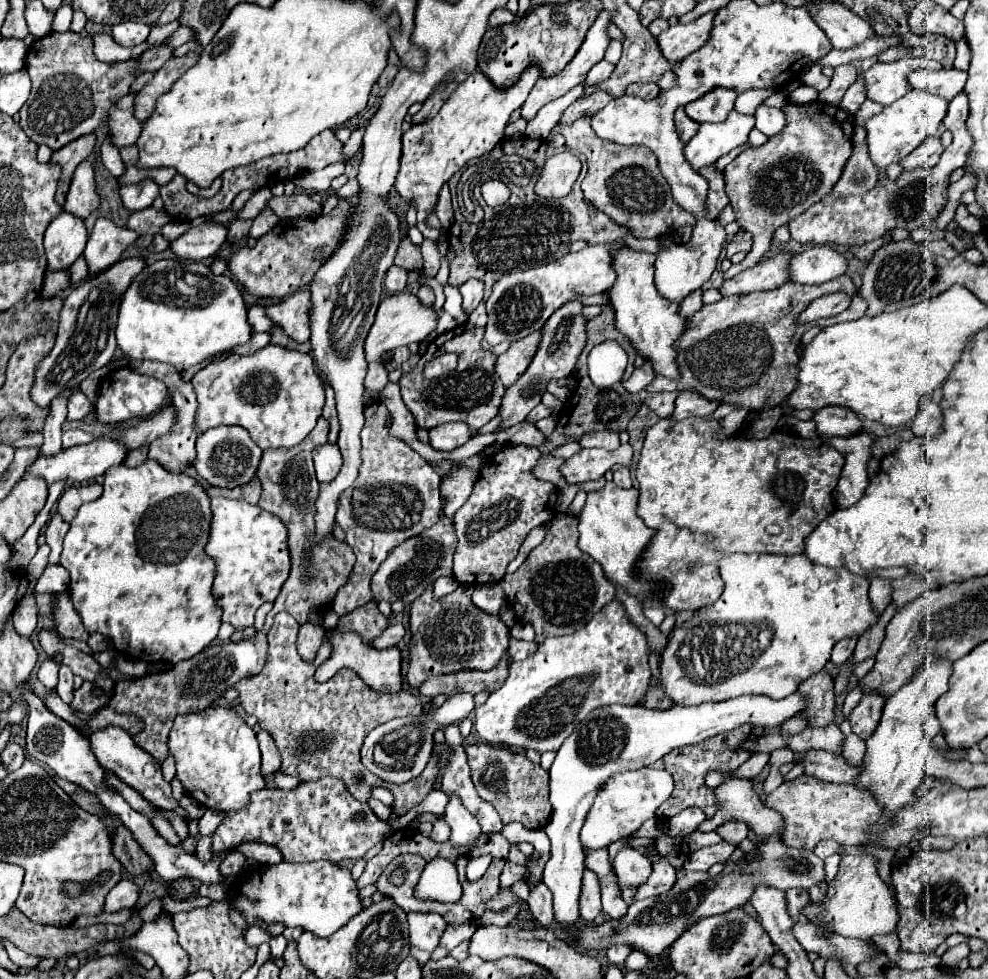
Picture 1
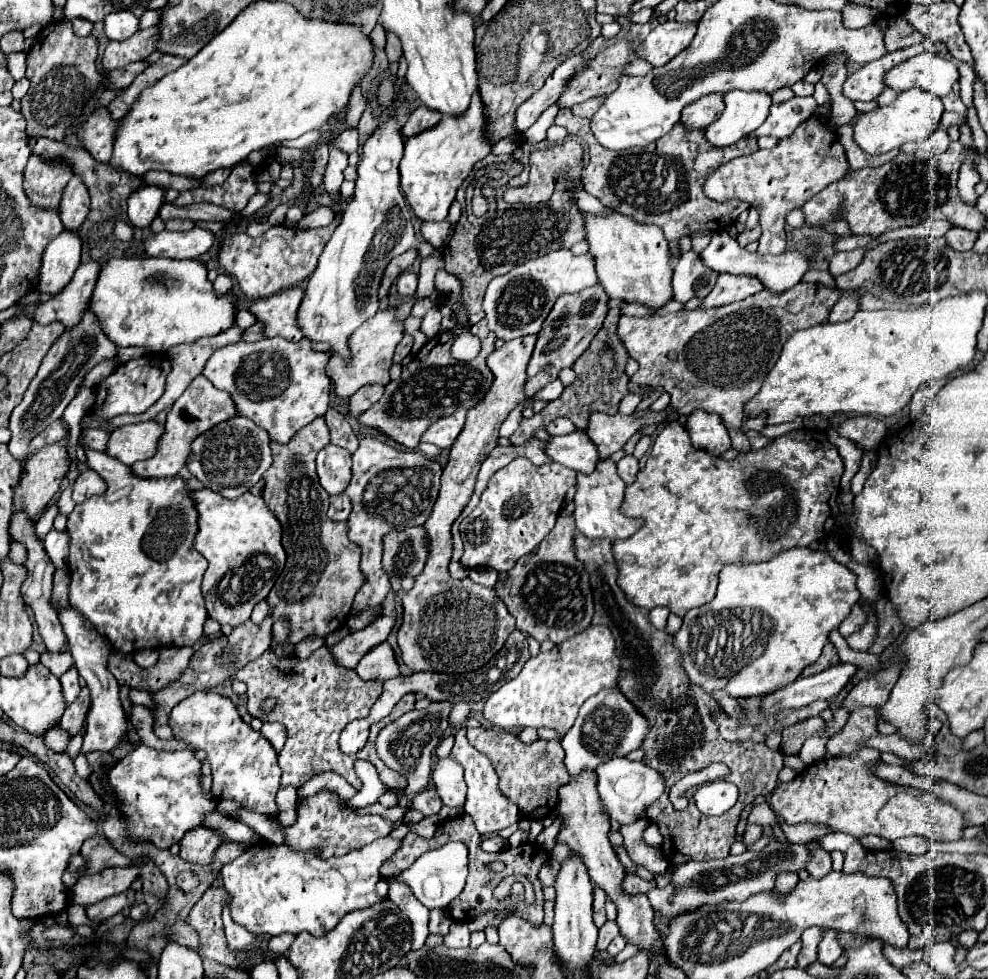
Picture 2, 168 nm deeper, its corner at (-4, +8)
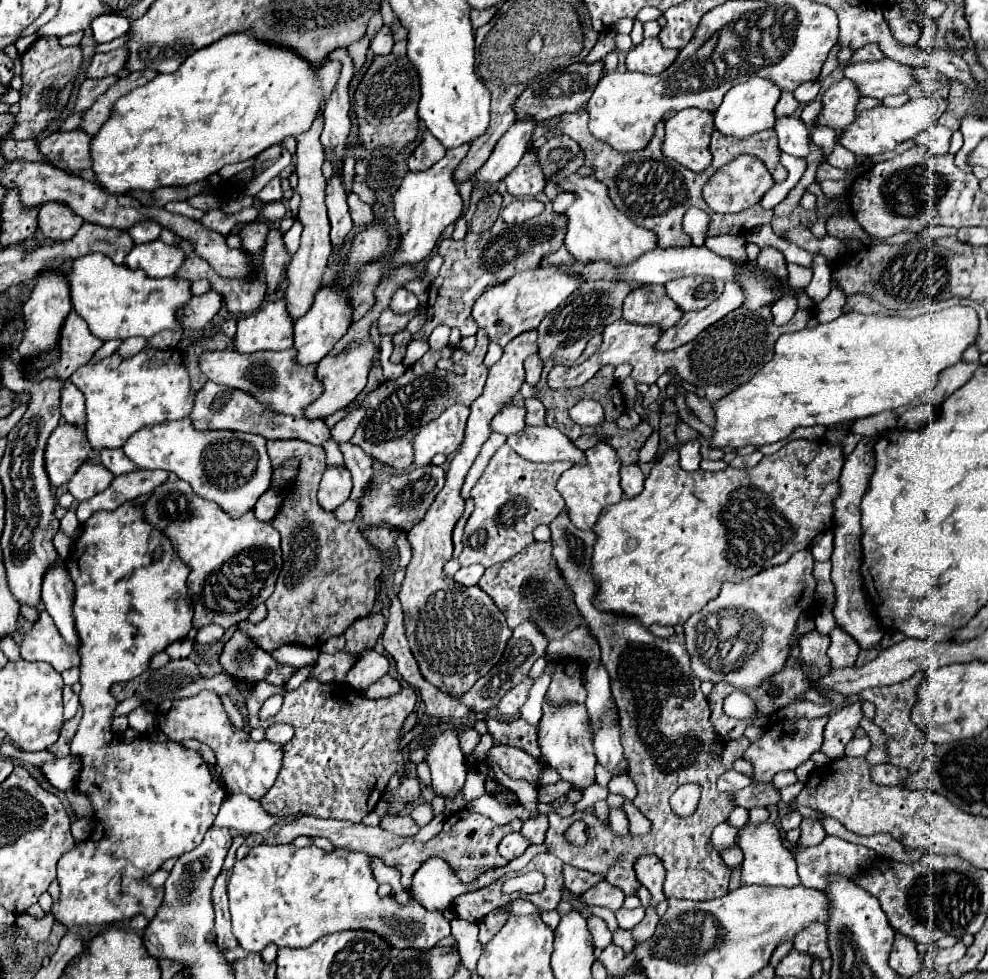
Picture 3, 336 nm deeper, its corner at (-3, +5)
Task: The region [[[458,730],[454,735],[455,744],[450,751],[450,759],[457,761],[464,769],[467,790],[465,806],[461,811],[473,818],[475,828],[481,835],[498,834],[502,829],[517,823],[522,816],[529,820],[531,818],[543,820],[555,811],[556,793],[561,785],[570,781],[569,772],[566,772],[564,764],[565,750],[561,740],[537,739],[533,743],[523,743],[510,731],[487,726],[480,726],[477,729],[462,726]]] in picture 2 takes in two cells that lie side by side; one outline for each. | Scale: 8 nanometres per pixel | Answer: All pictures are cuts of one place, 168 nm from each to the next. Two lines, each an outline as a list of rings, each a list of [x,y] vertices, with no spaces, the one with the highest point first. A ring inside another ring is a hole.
[[[466,728],[458,729],[454,735],[455,744],[450,751],[450,759],[454,759],[464,769],[464,779],[466,783],[465,806],[461,811],[468,813],[473,818],[475,828],[481,835],[493,836],[502,829],[509,828],[517,823],[521,818],[521,812],[517,804],[509,800],[498,788],[497,771],[493,768],[492,761],[483,754],[479,753],[470,743],[467,742]]]
[[[487,726],[466,728],[466,736],[468,743],[492,761],[493,768],[497,771],[499,790],[513,804],[517,804],[523,817],[543,820],[555,811],[556,793],[561,785],[570,781],[564,764],[565,750],[561,740],[537,739],[533,743],[523,743],[510,731]]]

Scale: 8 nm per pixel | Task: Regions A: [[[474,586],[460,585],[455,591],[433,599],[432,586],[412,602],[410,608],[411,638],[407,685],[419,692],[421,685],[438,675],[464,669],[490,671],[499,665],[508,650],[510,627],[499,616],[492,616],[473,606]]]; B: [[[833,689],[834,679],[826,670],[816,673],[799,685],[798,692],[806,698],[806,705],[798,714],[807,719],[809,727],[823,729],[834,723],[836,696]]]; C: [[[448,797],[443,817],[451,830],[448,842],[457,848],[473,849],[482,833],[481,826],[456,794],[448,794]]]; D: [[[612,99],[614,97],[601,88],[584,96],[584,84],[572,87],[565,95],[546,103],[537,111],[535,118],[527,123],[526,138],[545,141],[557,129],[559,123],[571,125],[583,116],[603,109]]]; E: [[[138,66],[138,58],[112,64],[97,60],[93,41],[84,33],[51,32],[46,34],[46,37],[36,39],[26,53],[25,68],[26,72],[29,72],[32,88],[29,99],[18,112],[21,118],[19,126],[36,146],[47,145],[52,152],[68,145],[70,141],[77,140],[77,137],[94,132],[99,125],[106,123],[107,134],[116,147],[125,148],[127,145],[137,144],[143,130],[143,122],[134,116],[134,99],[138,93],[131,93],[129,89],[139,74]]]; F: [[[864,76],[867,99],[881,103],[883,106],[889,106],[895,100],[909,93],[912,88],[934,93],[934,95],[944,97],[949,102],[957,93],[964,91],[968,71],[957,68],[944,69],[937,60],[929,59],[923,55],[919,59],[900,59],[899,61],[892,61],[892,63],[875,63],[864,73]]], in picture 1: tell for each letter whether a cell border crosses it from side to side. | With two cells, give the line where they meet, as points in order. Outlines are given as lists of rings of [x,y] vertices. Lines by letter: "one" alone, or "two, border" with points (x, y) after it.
A: one
B: one
C: one
D: two, border (583, 96), (581, 95), (577, 98), (562, 113), (559, 122)
E: two, border (129, 91), (109, 110), (107, 122)
F: two, border (941, 69), (927, 71), (919, 68), (914, 70), (907, 77), (911, 88)

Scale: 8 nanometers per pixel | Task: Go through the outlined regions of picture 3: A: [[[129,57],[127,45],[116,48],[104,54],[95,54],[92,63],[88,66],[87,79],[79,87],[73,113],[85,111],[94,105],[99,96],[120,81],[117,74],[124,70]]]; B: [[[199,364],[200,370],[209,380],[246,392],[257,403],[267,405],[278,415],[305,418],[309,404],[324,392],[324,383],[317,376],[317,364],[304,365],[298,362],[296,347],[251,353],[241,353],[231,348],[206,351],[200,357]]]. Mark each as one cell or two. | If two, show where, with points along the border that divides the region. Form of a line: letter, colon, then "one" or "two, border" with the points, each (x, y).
A: two, border (116, 75), (101, 77), (87, 77)
B: one

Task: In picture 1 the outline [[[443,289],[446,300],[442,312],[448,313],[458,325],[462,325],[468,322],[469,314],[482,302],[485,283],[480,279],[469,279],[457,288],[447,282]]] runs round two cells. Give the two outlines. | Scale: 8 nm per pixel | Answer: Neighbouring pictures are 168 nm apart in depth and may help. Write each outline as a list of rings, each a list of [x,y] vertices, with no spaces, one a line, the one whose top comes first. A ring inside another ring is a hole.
[[[469,279],[458,288],[461,292],[463,308],[467,314],[471,314],[483,300],[485,283],[480,279]]]
[[[449,282],[443,287],[443,291],[446,297],[442,312],[448,313],[457,321],[458,325],[468,322],[469,314],[467,314],[462,306],[461,292],[457,287],[449,285]]]

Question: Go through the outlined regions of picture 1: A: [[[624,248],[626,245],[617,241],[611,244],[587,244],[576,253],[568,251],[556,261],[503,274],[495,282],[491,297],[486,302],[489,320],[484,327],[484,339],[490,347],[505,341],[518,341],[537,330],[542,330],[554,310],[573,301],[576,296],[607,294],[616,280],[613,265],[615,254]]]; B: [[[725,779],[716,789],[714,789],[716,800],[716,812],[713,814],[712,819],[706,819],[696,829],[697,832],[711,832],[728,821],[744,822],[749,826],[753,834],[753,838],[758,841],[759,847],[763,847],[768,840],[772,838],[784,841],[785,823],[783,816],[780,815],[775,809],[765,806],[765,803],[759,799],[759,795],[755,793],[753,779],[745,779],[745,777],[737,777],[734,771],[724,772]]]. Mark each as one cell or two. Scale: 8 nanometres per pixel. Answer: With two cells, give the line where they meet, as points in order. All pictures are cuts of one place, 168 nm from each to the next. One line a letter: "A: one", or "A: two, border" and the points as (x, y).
A: one
B: one

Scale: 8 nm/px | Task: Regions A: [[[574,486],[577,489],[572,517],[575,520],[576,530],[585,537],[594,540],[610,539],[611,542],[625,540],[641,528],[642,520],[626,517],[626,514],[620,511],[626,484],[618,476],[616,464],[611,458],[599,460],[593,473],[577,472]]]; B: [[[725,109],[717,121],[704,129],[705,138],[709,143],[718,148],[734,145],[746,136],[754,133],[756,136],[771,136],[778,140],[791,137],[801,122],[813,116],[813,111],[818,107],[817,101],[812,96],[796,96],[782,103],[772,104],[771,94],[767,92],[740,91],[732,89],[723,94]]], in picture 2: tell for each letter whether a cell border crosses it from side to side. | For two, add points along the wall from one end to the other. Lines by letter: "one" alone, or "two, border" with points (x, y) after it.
A: one
B: two, border (771, 103), (764, 121), (754, 132)

